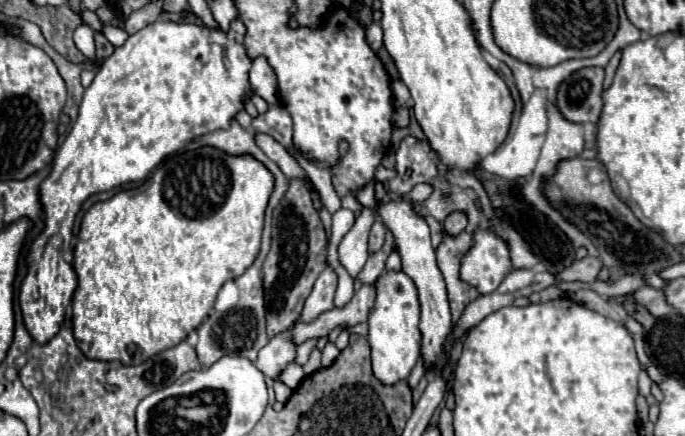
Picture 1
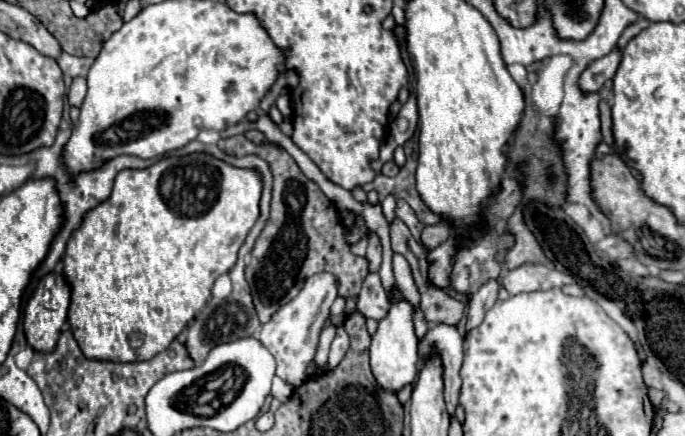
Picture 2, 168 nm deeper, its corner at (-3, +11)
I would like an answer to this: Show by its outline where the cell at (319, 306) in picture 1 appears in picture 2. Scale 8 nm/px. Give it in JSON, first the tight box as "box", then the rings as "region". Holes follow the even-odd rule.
{"box":[258,273,338,387],"region":[[[316,273],[314,277],[310,277],[304,283],[302,291],[290,303],[286,303],[282,309],[278,309],[278,313],[274,313],[274,317],[266,325],[260,327],[258,341],[274,355],[274,359],[278,363],[276,375],[294,387],[298,387],[302,381],[308,379],[306,367],[314,359],[318,335],[322,331],[326,317],[330,315],[330,307],[336,297],[338,297],[338,285],[336,285],[334,275]]]}

